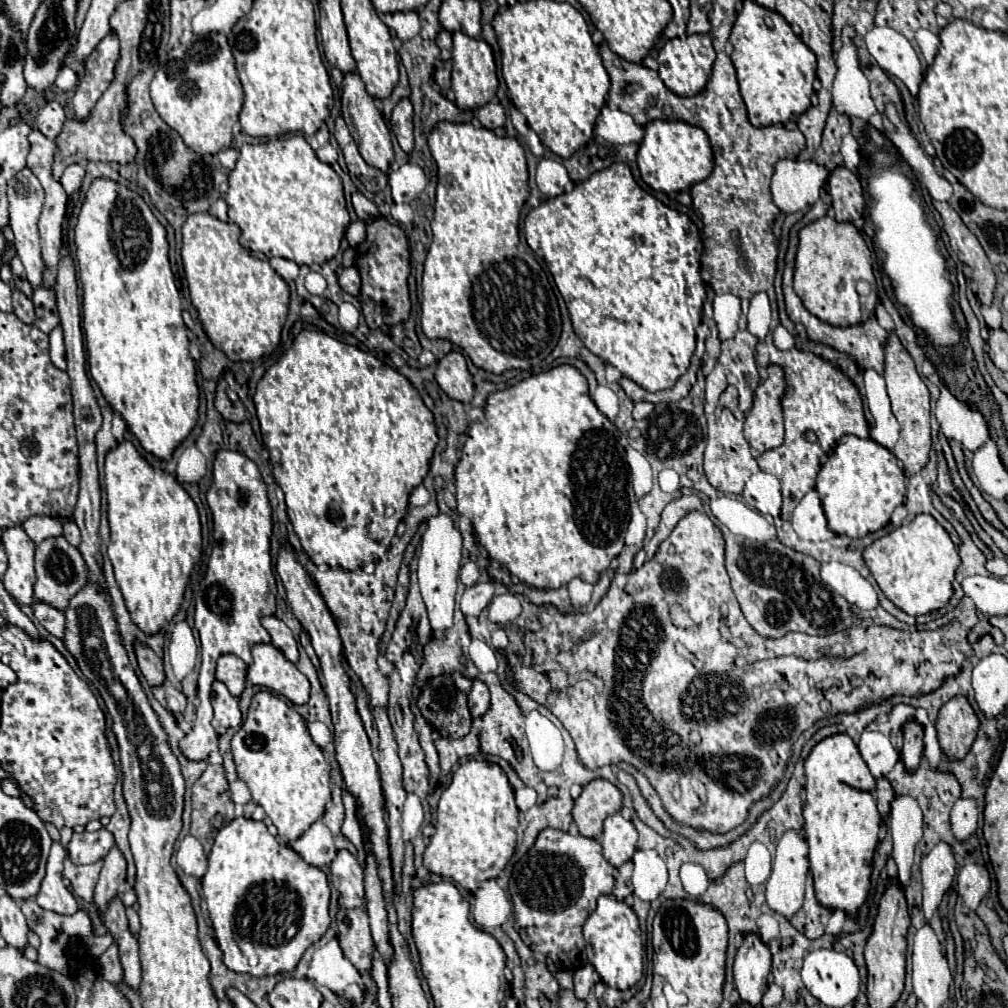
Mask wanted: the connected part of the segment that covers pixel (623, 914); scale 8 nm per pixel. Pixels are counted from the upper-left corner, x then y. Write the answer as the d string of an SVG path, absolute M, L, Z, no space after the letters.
M611 894L601 896L597 900L595 912L587 918L587 922L583 926L583 936L587 940L587 958L595 966L603 984L607 984L609 988L627 990L627 988L635 986L641 980L641 976L643 976L643 942L641 942L641 936L639 936L639 922L637 922L637 916L635 916L633 908L629 908L625 902L619 902Z

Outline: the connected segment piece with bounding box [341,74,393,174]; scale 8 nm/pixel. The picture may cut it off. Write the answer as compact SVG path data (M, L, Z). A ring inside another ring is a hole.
M345 74L345 80L343 80L343 94L341 94L341 112L343 112L343 118L347 122L347 128L359 148L359 154L363 156L363 160L381 170L381 172L389 172L389 166L393 162L393 148L391 148L391 134L389 134L389 128L381 116L381 112L375 108L373 104L373 98L367 94L365 90L365 84L363 80L357 76L357 74Z

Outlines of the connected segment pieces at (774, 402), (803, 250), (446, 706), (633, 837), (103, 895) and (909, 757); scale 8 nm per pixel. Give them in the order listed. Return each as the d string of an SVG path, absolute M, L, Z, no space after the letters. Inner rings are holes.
M769 366L767 378L761 380L755 392L753 408L745 420L745 440L757 452L767 452L783 442L783 412L781 396L785 392L783 368Z
M823 216L807 224L799 232L799 252L795 260L795 292L813 316L831 326L859 326L875 314L879 300L871 268L871 252L859 230L851 222L837 222L829 216ZM859 280L867 280L871 284L871 294L867 300L869 304L861 304L861 298L855 290L855 284Z
M439 676L429 680L421 692L417 706L427 722L445 738L463 738L471 730L471 714L467 706L467 694L457 690L451 676Z
M615 814L605 820L603 826L603 856L605 860L619 868L629 862L637 850L637 830L631 820L625 820L621 814Z
M113 846L109 854L103 858L103 868L95 888L95 906L99 908L99 912L105 910L107 902L117 894L117 888L123 886L125 870L127 870L127 862L123 854L117 846Z
M913 720L907 722L903 730L901 760L907 766L907 770L917 770L921 758L923 758L923 728Z

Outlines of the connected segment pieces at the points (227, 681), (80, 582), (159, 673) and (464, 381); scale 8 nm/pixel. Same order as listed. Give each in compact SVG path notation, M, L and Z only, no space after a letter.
M225 654L219 658L217 662L217 680L221 680L227 690L231 692L231 696L239 698L243 688L245 688L245 674L247 674L247 664L233 656L233 654Z
M63 536L47 538L35 548L35 570L37 570L37 582L35 582L35 598L49 602L57 606L59 610L65 610L69 600L85 586L87 582L87 566L83 562L83 556L75 546L71 546Z
M135 644L135 654L137 654L139 670L143 672L149 686L163 686L165 682L163 660L149 646L143 646L143 644Z
M449 352L439 360L435 370L435 380L451 400L459 400L463 404L471 402L473 378L467 370L467 364L461 352Z

